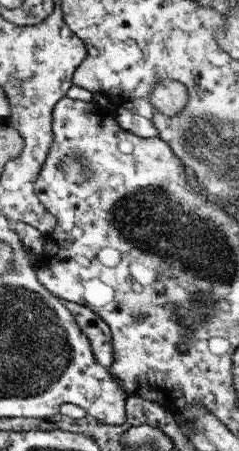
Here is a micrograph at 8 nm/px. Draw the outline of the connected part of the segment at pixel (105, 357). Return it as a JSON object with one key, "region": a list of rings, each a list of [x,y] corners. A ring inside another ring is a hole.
{"region":[[[65,299],[63,303],[66,304],[68,311],[73,312],[84,334],[90,338],[100,365],[108,368],[114,363],[114,345],[111,340],[112,332],[109,325],[100,315],[88,309],[85,305],[74,303],[73,301],[65,301]]]}

